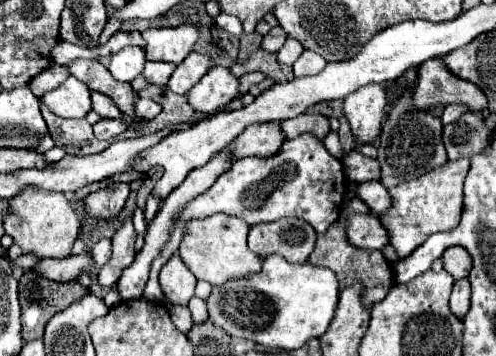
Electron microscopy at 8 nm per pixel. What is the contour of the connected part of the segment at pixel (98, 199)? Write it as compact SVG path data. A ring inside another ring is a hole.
M111 181L111 189L99 189L85 197L87 215L99 221L113 221L125 207L129 197L129 183Z

